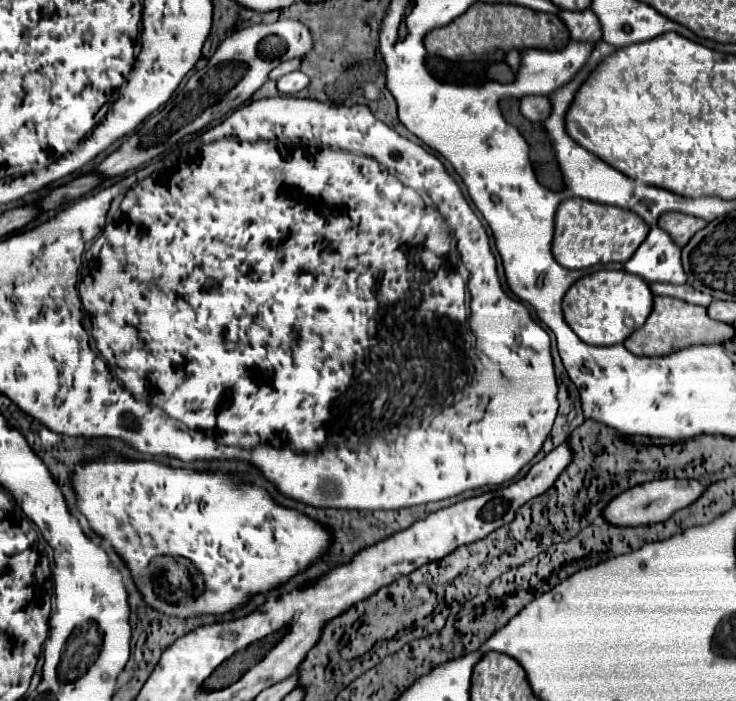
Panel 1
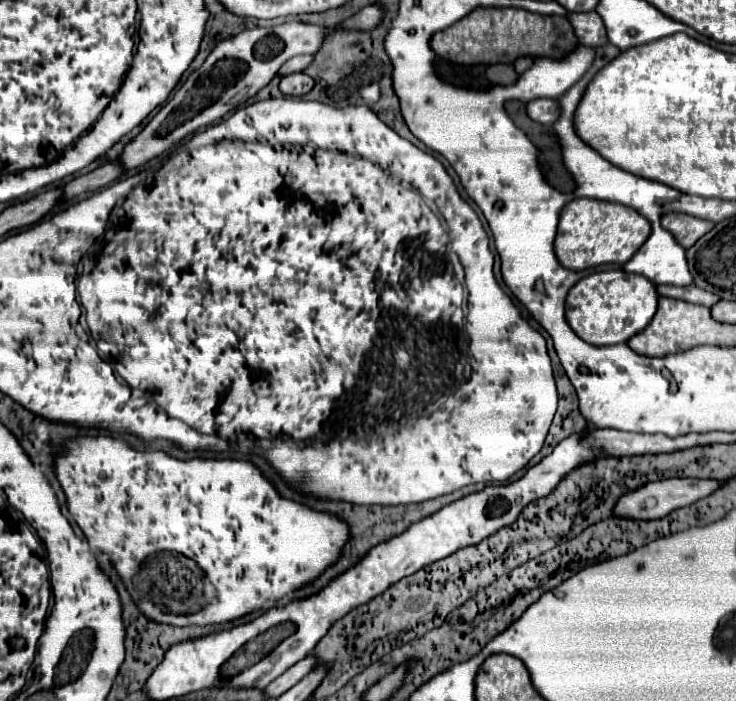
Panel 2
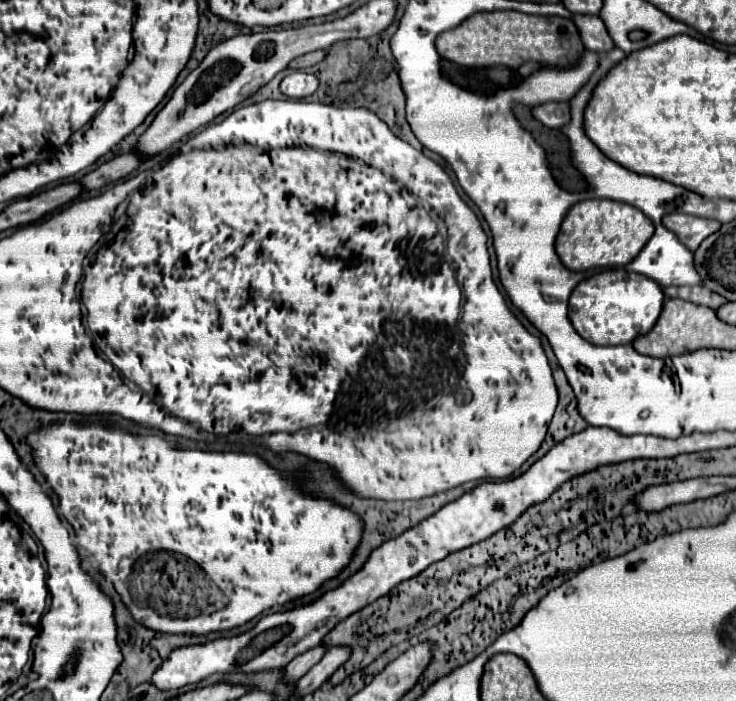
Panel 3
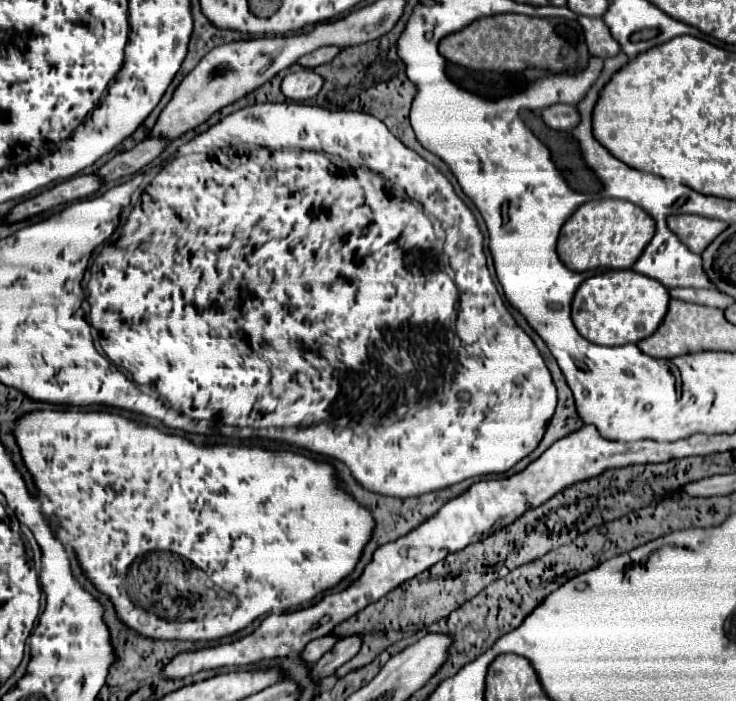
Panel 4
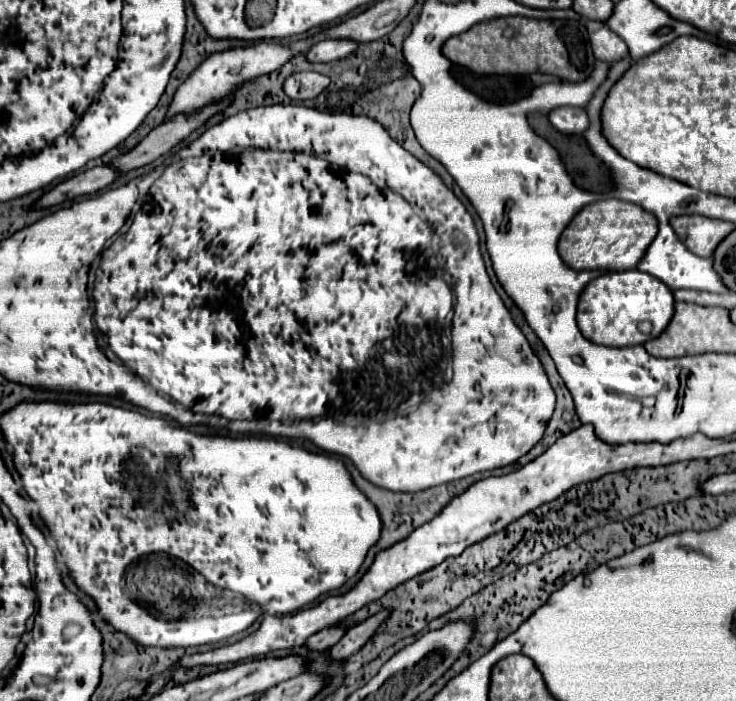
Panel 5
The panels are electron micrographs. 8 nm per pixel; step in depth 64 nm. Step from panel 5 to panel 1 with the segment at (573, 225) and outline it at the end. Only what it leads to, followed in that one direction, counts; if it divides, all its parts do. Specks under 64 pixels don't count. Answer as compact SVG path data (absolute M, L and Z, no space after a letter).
M570 198L564 200L556 212L552 254L556 262L568 270L584 270L608 262L624 264L644 242L648 232L648 224L632 210L624 210L620 206L606 206L582 198Z

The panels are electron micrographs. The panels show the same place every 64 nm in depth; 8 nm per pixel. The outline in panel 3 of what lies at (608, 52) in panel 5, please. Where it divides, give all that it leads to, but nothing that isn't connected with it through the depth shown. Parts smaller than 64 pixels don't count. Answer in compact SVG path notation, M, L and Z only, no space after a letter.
M576 14L574 22L580 30L582 42L586 46L586 50L592 52L610 52L614 48L612 38L608 36L608 30L602 22L600 16L592 16L592 14Z

